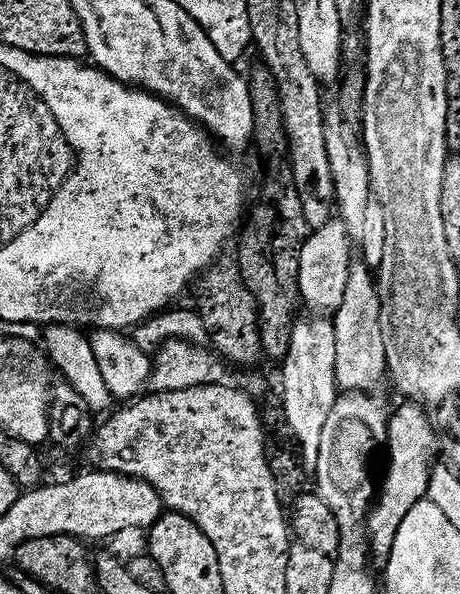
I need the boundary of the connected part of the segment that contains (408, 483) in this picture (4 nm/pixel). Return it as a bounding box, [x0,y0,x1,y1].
[366,401,437,561]

